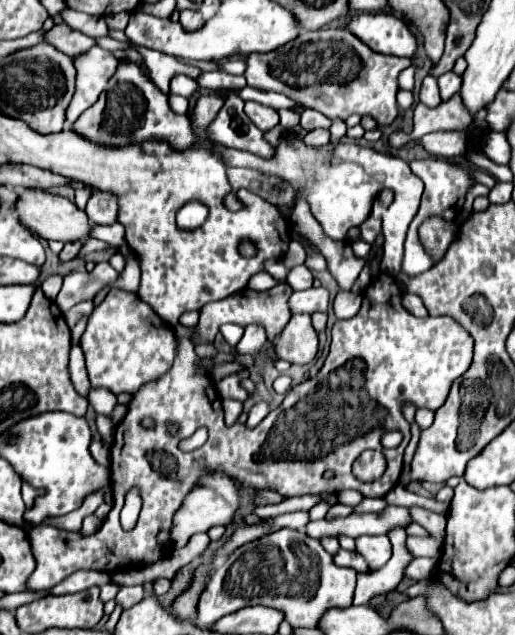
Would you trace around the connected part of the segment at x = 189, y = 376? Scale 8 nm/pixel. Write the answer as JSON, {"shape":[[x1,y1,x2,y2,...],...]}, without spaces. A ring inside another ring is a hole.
{"shape":[[381,272,379,278,375,278,375,280,367,286,367,290,363,292,363,304,361,304,361,310,357,312,357,316,353,316,353,318,349,318,349,320,337,320,337,322,333,324,333,342,331,342,331,350,329,350,329,356,327,356,323,368,319,370,319,374,317,374,315,378,311,378,311,380,301,382,299,386,293,386,291,392,285,396,283,404,281,404,279,408,271,410,271,412,261,420,261,424,257,424,254,428,249,429,245,424,239,422,231,427,227,427,223,424,223,410,221,410,221,402,217,402,215,382,209,378,209,394,207,394,207,376,205,376,205,372,197,370,199,356,195,354,193,348,185,348,185,354,179,354,179,364,175,364,175,366,171,368,171,374,167,374,167,378,159,378,159,382,153,382,153,384,155,384,155,390,159,390,159,392,155,392,153,398,141,398,141,390,139,390,139,394,133,394,133,400,131,400,131,404,129,404,127,416,125,416,125,418,117,424,117,428,115,428,115,440,113,440,113,446,111,446,113,508,111,508,111,512,107,514,107,518,103,520,101,528,99,528,97,532,89,534,89,536,83,536,81,532,63,532,63,530,55,530,55,528,43,526,43,524,39,524,39,526,35,526,35,530,31,530,29,542,31,542,31,548,33,548,33,556,35,556,35,560,37,560,37,568,35,568,35,572,31,574,31,584,29,584,29,586,31,586,33,590,47,590,47,588,55,586,57,582,61,582,67,574,71,574,71,572,75,572,75,570,79,570,79,568,85,568,85,570,101,570,101,572,111,574,111,572,125,570,125,568,131,568,131,566,149,566,149,564,155,564,155,562,163,560,165,556,169,556,171,546,173,546,173,544,171,544,171,530,173,530,173,516,175,516,175,512,181,508,183,500,185,500,187,494,199,484,199,480,201,480,205,474,211,474,211,472,223,472,223,474,229,476,233,482,237,482,237,484,241,484,241,486,245,486,245,488,251,488,251,490,273,490,273,492,277,492,277,494,281,494,281,496,285,496,285,498,291,498,291,496,303,496,303,494,319,494,319,492,331,492,331,494,337,494,337,492,349,490,349,488,361,492,365,498,383,498,383,496,399,482,401,468,403,468,403,450,405,450,405,446,407,446,407,442,409,442,409,438,411,438,411,434,409,434,409,422,407,422,407,420,403,418,403,414,401,414,401,404,403,404,405,400,411,400,415,406,425,406,425,408,437,410,439,406,445,404,445,400,447,400,447,396,449,396,449,390,451,390,451,384,455,382,455,378,463,376,463,374,467,372,467,368,471,366,471,358,473,358,473,338,471,338,471,334,469,334,461,324,457,324,455,320,451,320,451,318,447,318,447,316,439,316,439,318,433,318,433,316,415,318,415,316,411,316,411,314,401,306,401,286,399,286,399,282,397,282,391,274,385,274,385,272],[143,418,151,418,151,420,155,422,155,426,153,426,153,428,143,428,143,424,141,424],[167,422,177,422,177,424,181,426,177,436,169,436,169,434,167,434],[201,426,205,426,205,428,209,430,209,440,207,440,201,448,197,448,197,450,185,454,185,452,179,448,179,442,185,440,185,438,189,438,189,436,191,436,197,428,201,428],[391,428,397,428,397,430,403,432,403,442,401,442,401,446,397,446,395,450,385,450,385,448,381,446,379,440,381,440,381,434,383,434,385,430,391,430],[369,448,371,448,371,450,381,450,381,452,385,454,385,458,387,458,387,470,383,472,383,476,381,476,379,480,373,480,373,482,361,482,361,480,355,478,351,466,353,466,353,462,359,458,359,454,365,452,365,450,369,450],[325,470,333,470,333,472,335,472,335,478,333,478,333,480,323,480,323,472,325,472],[131,486,139,486,139,488,141,488,143,508,141,508,141,514,139,514,139,520,137,520,135,528,129,530,129,532,125,532,125,530,121,528,121,522,119,522,119,512,121,512,121,508,123,508,125,494,127,494,127,490,129,490]]}

